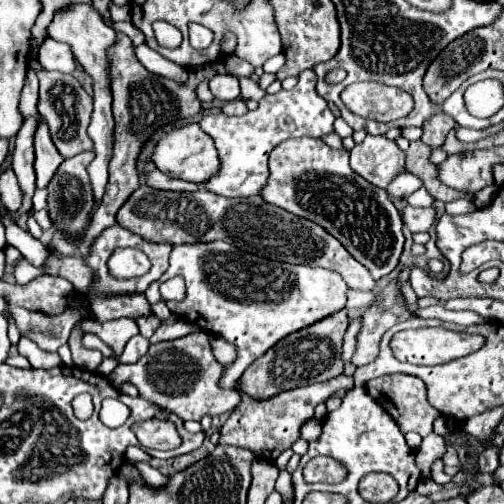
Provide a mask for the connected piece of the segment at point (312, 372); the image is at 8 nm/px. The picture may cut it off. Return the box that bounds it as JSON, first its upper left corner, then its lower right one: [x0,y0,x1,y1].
[243,310,347,398]

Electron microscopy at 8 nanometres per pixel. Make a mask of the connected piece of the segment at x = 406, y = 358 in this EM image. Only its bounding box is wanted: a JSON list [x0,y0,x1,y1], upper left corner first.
[391,328,485,366]

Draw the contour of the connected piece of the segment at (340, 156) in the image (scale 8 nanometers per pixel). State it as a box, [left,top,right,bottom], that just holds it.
[261,138,403,280]

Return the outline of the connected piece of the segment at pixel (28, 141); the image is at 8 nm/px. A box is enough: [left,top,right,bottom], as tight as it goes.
[13,114,39,214]

